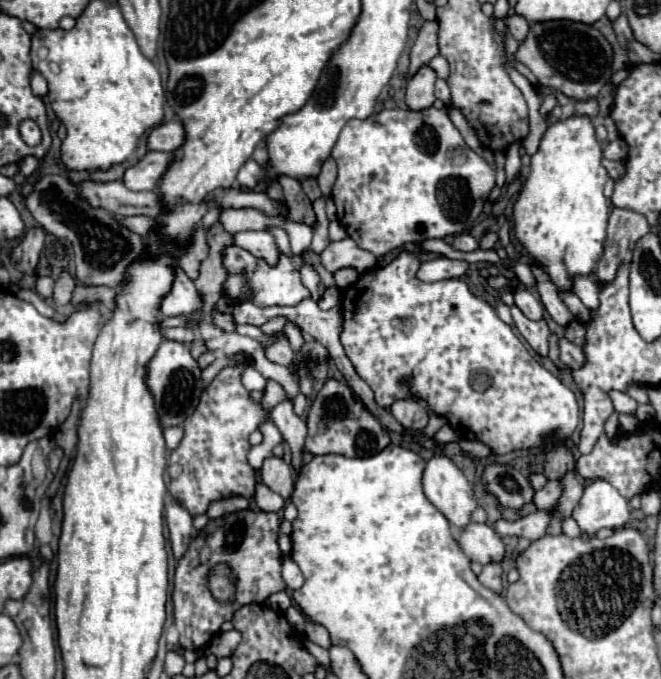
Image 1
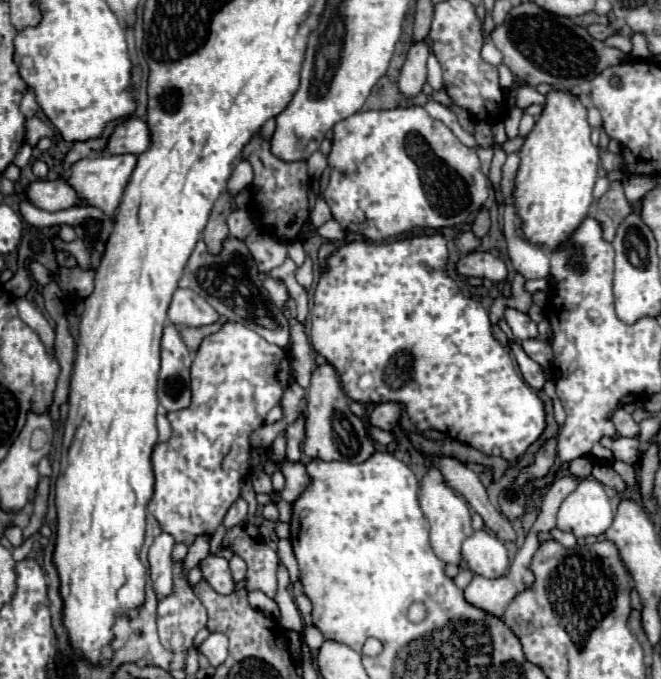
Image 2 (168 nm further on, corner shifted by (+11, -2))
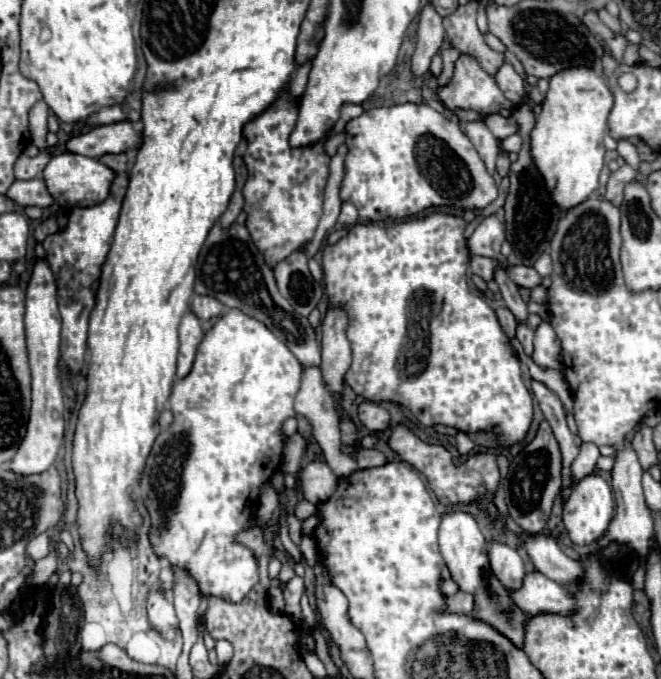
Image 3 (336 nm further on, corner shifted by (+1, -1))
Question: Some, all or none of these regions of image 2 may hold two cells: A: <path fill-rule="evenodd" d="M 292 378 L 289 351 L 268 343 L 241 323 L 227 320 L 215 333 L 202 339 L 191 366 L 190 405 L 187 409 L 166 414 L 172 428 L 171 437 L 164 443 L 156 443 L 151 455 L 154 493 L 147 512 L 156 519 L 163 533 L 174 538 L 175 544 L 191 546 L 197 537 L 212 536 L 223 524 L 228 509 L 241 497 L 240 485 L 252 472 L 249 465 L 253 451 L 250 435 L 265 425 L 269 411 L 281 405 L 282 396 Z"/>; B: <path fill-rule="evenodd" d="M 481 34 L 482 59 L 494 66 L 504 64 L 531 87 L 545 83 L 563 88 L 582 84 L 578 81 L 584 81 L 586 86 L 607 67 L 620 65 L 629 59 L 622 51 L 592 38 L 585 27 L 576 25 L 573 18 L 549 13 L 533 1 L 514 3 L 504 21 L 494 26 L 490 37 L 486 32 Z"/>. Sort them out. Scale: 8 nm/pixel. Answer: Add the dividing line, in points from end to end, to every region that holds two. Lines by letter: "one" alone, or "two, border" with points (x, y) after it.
A: one
B: two, border (490, 37), (492, 43), (501, 52), (503, 63)

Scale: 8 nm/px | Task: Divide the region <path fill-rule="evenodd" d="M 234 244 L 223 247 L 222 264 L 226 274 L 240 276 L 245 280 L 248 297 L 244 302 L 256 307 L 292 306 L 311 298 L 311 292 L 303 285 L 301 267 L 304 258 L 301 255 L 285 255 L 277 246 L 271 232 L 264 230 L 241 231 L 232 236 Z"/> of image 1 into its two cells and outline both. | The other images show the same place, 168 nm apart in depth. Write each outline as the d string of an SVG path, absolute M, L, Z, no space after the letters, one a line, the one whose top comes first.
M264 230L241 231L232 236L234 245L238 245L253 255L265 259L271 266L278 262L279 249L275 237Z
M230 244L223 247L221 251L222 264L226 274L240 276L245 280L245 288L248 288L248 297L244 302L256 307L292 306L311 298L311 292L303 285L301 279L301 267L304 258L301 255L285 255L279 251L278 262L275 266L269 265L265 259L260 259L244 250L238 245Z

